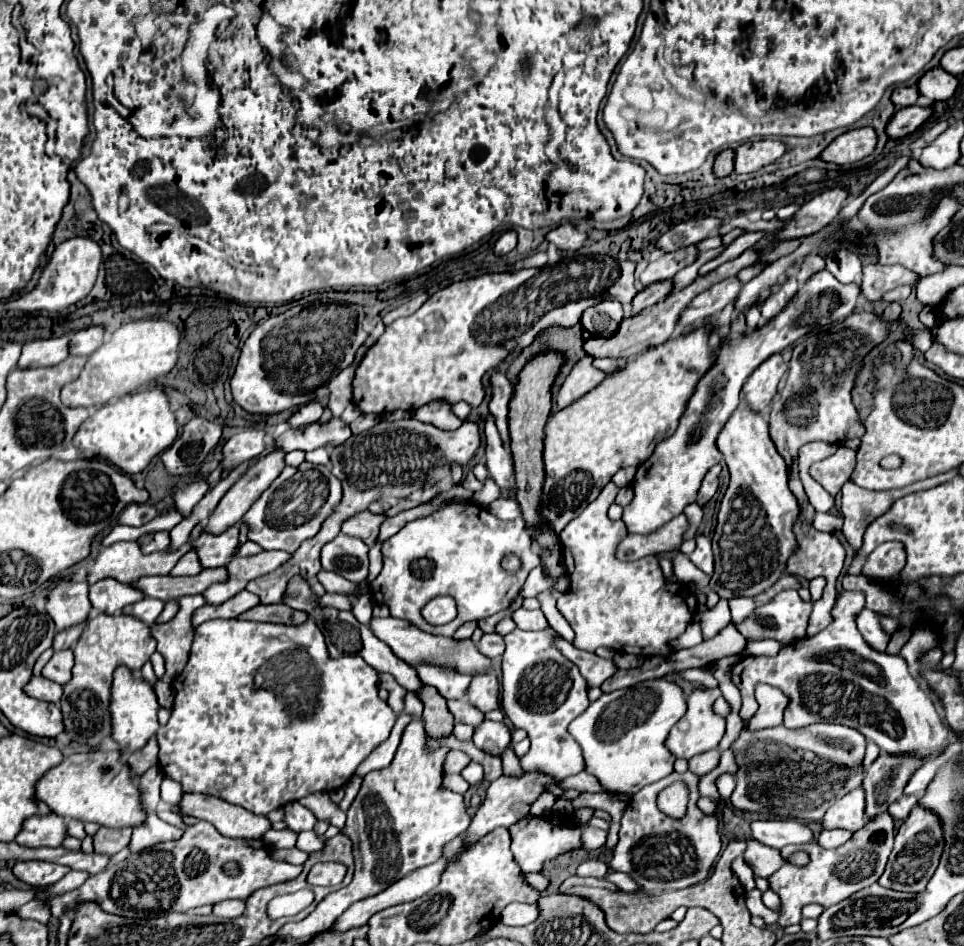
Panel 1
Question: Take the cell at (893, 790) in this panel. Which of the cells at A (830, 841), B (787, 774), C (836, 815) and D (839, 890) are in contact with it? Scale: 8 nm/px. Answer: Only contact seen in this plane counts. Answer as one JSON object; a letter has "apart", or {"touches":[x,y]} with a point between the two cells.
{"A":"apart","B":{"touches":[862,778]},"C":{"touches":[865,802]},"D":{"touches":[877,814]}}

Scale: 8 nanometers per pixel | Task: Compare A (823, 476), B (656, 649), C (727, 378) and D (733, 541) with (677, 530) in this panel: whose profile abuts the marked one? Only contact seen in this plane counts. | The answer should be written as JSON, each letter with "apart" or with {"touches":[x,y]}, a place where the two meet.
{"A":"apart","B":{"touches":[631,561]},"C":{"touches":[656,529]},"D":"apart"}

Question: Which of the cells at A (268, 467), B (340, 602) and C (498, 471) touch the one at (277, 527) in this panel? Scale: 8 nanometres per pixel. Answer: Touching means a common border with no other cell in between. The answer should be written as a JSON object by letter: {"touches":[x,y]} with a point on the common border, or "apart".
{"A":{"touches":[260,495]},"B":"apart","C":"apart"}

